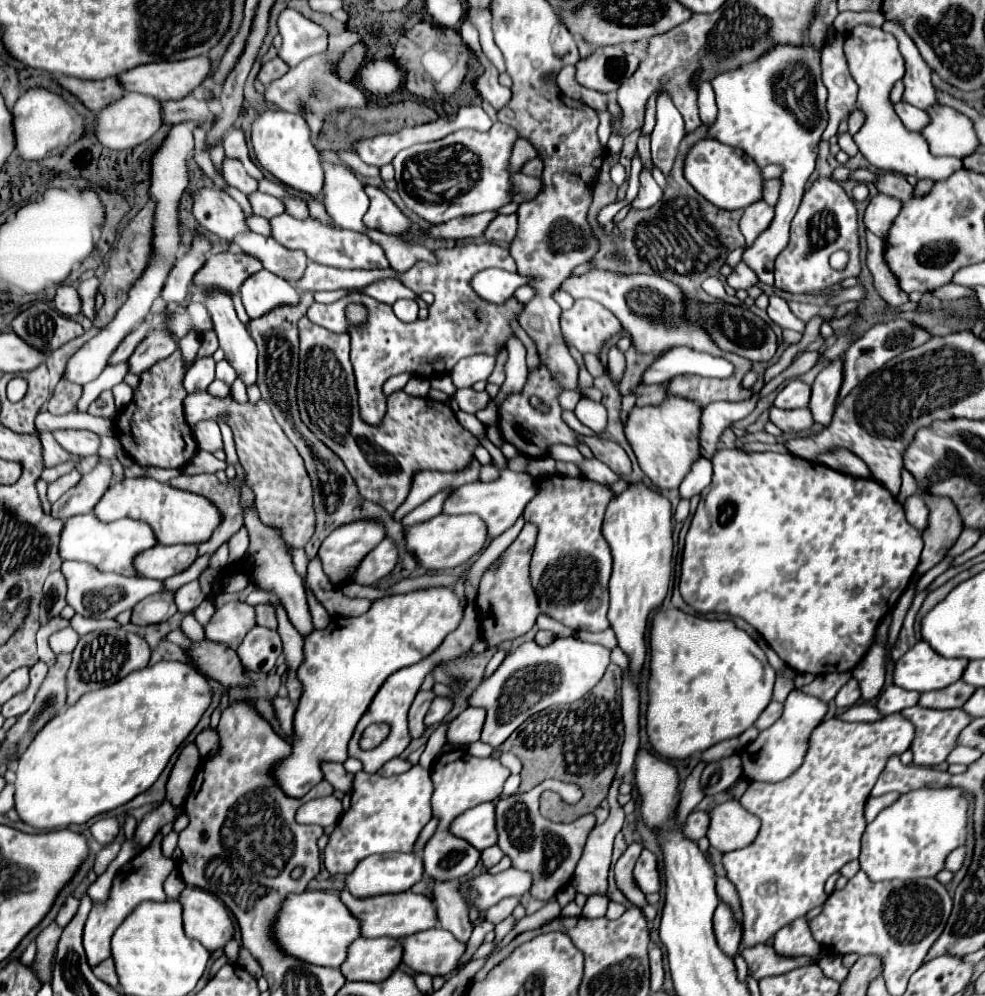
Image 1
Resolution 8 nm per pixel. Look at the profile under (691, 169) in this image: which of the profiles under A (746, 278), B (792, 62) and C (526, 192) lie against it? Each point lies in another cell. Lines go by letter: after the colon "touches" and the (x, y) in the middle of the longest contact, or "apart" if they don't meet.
A: apart
B: touches (737, 149)
C: apart

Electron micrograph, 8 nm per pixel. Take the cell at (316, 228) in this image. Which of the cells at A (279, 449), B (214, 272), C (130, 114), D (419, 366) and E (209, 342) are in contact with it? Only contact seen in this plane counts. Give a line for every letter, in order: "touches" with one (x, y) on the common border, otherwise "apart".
A: apart
B: apart
C: apart
D: touches (348, 269)
E: apart

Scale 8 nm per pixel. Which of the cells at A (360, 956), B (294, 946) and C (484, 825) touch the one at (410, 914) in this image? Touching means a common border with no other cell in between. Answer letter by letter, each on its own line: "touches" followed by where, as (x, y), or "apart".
A: touches (381, 936)
B: touches (351, 912)
C: apart

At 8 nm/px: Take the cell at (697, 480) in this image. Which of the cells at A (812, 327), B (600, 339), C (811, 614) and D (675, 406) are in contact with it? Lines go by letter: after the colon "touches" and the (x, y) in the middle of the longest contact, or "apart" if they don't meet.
A: apart
B: apart
C: touches (711, 478)
D: touches (688, 471)

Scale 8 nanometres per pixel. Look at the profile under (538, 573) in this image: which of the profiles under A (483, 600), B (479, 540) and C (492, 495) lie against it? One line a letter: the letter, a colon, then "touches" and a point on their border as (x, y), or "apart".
A: touches (530, 565)
B: apart
C: touches (533, 498)

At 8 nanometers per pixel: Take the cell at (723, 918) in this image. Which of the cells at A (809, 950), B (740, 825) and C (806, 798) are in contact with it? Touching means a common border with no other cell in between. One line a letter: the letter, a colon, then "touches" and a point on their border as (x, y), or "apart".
A: apart
B: apart
C: touches (740, 939)

